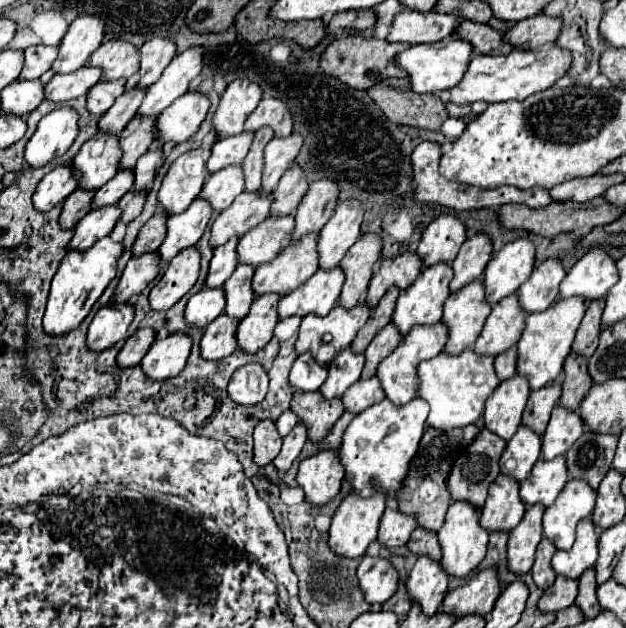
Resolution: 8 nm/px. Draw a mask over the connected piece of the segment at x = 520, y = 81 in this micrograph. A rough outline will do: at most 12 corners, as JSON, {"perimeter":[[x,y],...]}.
{"perimeter":[[562,47],[476,55],[456,105],[524,101],[572,67]]}

